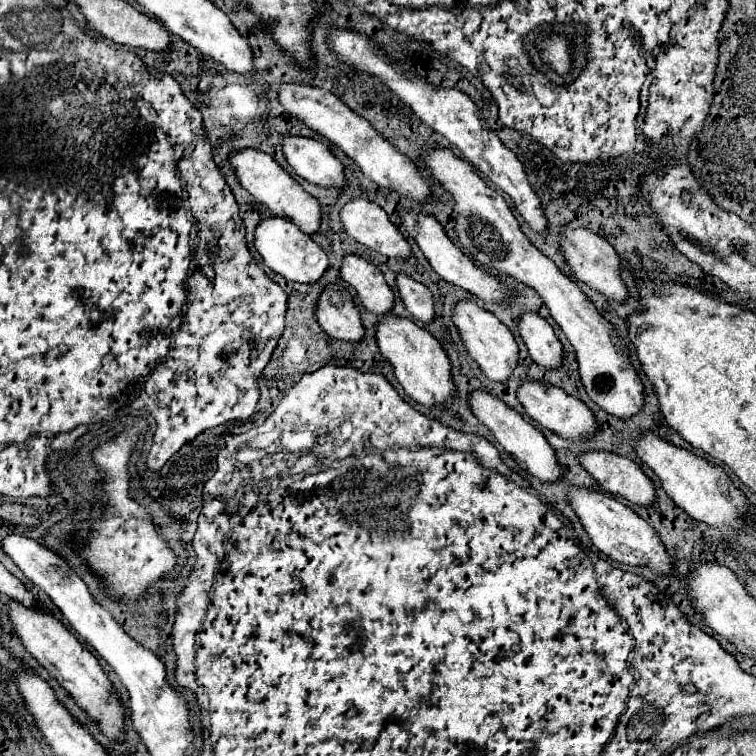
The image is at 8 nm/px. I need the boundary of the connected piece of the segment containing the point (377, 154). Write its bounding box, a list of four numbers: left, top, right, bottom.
[279,83,429,201]

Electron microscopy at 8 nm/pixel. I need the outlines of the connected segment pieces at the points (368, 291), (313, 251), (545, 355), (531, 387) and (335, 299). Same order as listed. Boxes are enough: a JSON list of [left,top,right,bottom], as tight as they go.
[[341,255,393,315],[253,217,329,283],[515,313,563,369],[517,379,597,439],[315,283,365,341]]

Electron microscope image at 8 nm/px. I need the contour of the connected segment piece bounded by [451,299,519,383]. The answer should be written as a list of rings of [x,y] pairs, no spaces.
[[[461,299],[461,301],[455,303],[451,321],[453,321],[453,325],[459,331],[461,343],[465,345],[467,353],[479,363],[481,371],[489,379],[505,383],[509,379],[511,371],[515,369],[517,359],[519,359],[519,349],[517,349],[517,343],[515,343],[511,331],[493,313],[477,307],[475,301],[471,301],[471,299]]]

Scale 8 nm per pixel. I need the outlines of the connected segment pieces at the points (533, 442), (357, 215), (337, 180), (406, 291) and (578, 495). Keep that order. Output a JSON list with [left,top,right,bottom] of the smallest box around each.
[[467,389,561,481],[339,197,411,257],[281,135,345,189],[395,273,435,323],[567,485,673,575]]

